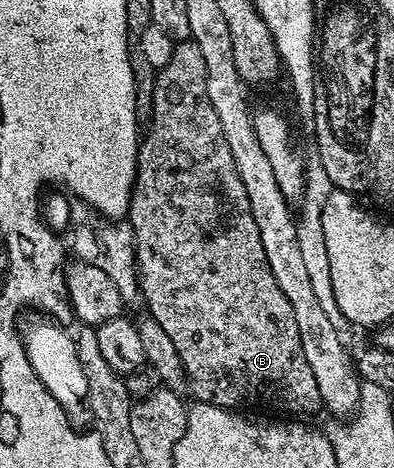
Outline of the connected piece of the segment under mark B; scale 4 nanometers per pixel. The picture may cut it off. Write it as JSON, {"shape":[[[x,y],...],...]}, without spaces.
{"shape":[[[189,38],[178,41],[172,47],[169,62],[165,62],[165,66],[155,73],[153,104],[139,142],[135,184],[131,187],[131,204],[127,208],[126,219],[135,235],[135,267],[139,269],[142,303],[147,303],[146,311],[155,319],[157,326],[161,326],[161,330],[169,334],[169,342],[173,342],[173,350],[177,350],[177,358],[181,358],[189,392],[191,388],[196,401],[232,410],[242,409],[242,404],[264,404],[267,408],[291,412],[283,414],[315,412],[323,408],[321,390],[317,390],[317,378],[313,378],[313,370],[309,370],[309,362],[305,362],[305,350],[301,350],[301,334],[297,334],[297,318],[293,318],[293,306],[289,306],[289,298],[281,294],[281,286],[277,286],[277,278],[273,278],[269,270],[265,246],[261,246],[261,234],[257,230],[257,222],[253,222],[249,194],[245,194],[245,182],[241,182],[241,174],[237,174],[233,153],[229,151],[229,142],[225,142],[225,130],[221,130],[217,110],[213,110],[213,102],[209,102],[209,90],[205,90],[205,60],[201,58],[201,50],[197,50],[197,42]]]}

